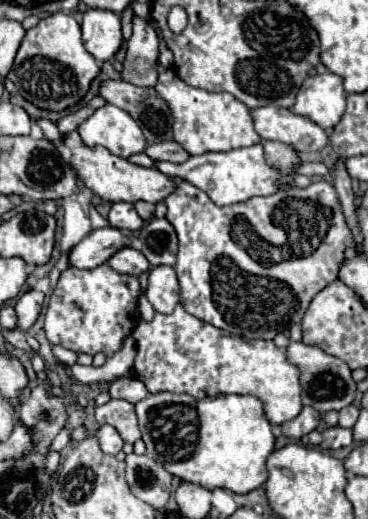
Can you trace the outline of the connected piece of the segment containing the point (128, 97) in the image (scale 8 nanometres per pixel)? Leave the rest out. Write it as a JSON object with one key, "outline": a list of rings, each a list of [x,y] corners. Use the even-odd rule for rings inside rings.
{"outline":[[[118,79],[102,83],[100,95],[108,103],[128,111],[142,127],[142,133],[146,135],[148,143],[174,139],[172,111],[154,87],[138,87],[124,79]]]}

